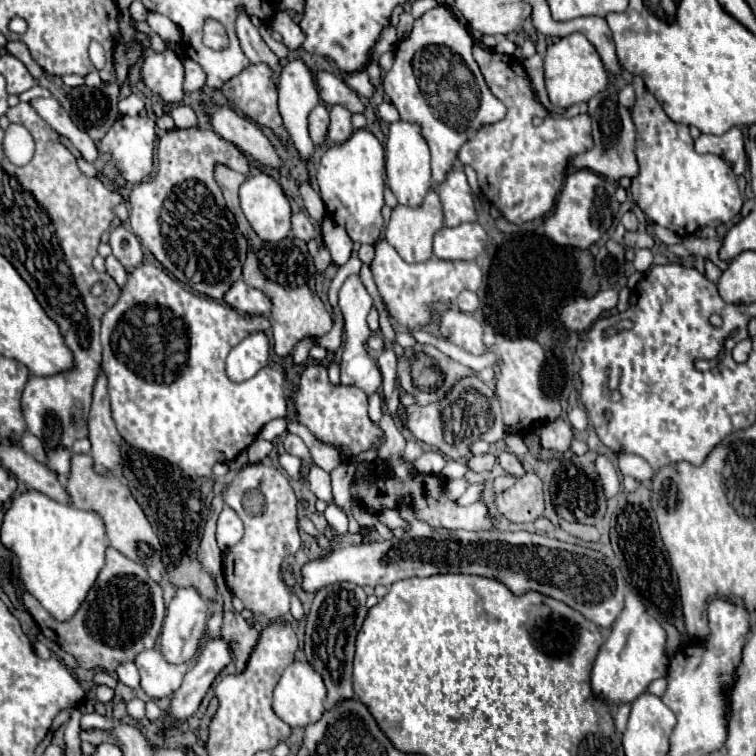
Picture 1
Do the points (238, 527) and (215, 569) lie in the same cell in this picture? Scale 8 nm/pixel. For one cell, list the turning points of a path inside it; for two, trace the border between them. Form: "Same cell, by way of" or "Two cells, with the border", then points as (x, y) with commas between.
Two cells, with the border (223, 551), (220, 550), (217, 540), (215, 539), (215, 529), (217, 529), (217, 521), (219, 515), (222, 513), (224, 504)

